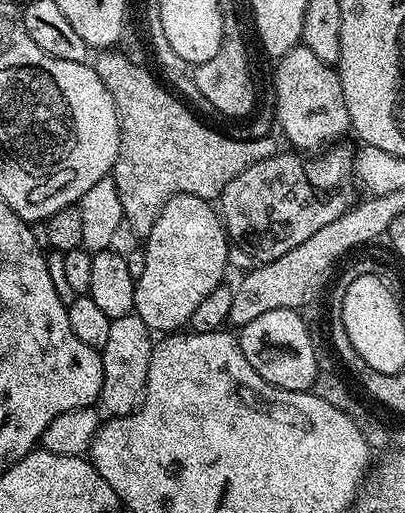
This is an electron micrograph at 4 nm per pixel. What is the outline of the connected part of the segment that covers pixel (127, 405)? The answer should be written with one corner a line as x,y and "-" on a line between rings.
129,314
111,321
108,342
102,349
102,392
101,405
113,417
134,414
141,409
146,395
148,372
151,370
151,356
154,351
153,333
138,315

